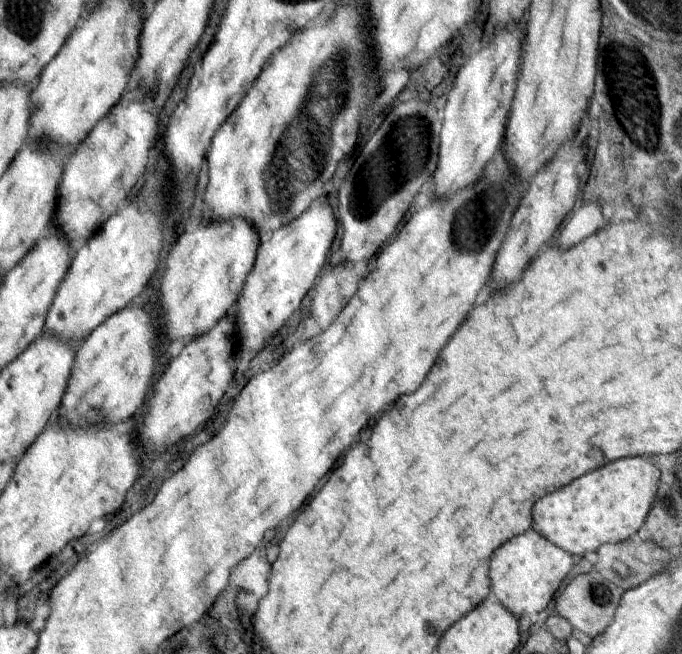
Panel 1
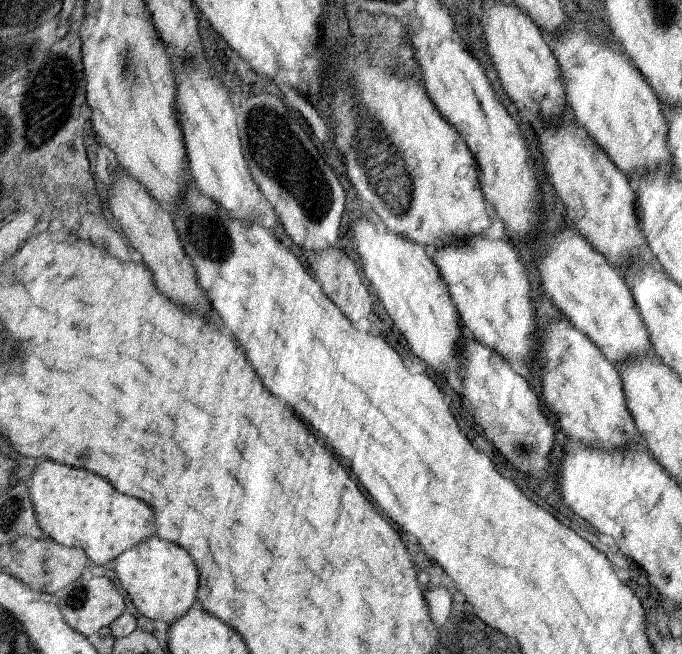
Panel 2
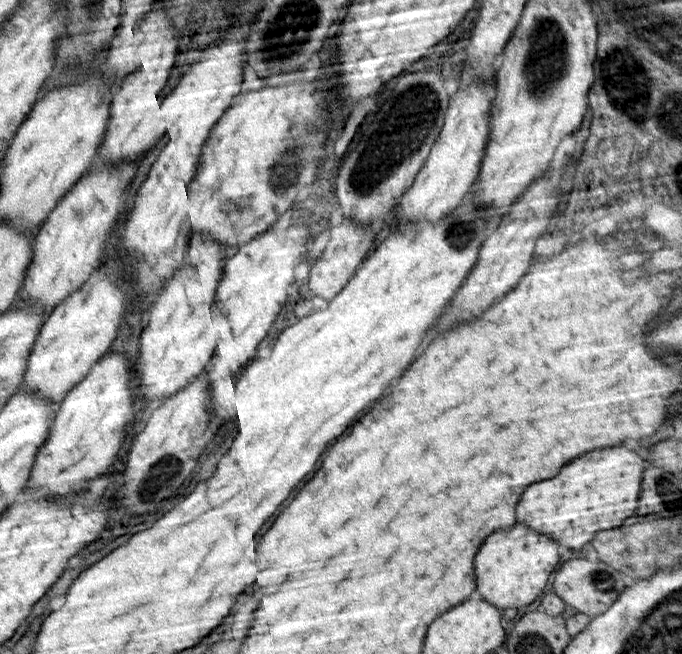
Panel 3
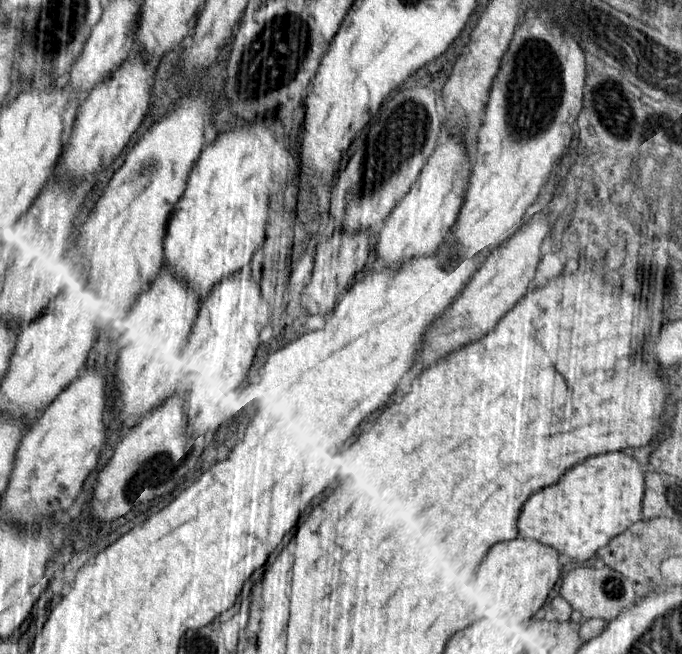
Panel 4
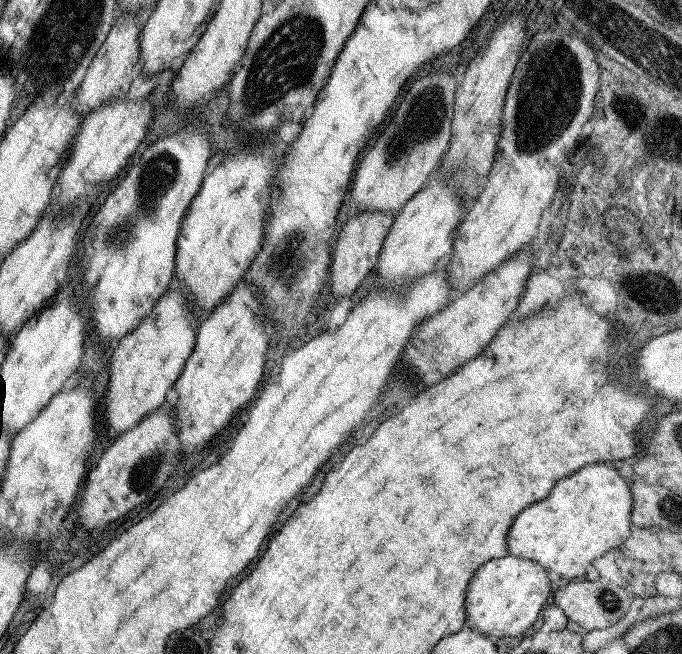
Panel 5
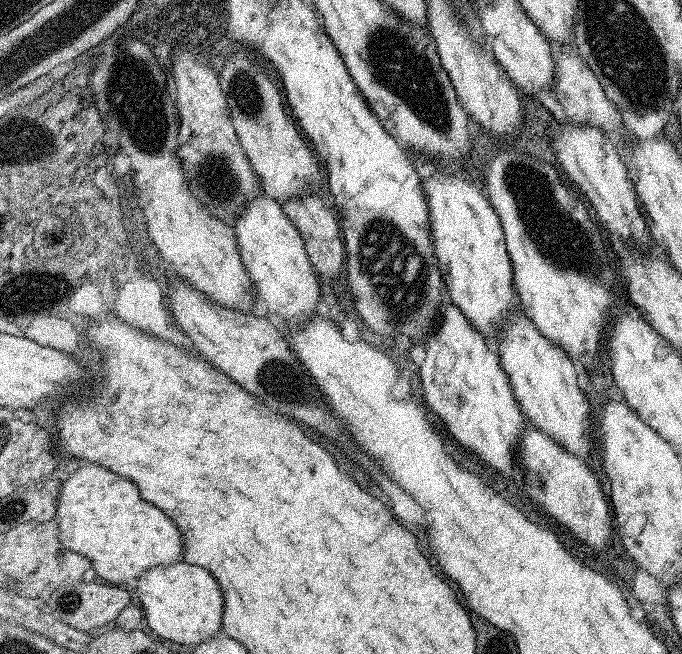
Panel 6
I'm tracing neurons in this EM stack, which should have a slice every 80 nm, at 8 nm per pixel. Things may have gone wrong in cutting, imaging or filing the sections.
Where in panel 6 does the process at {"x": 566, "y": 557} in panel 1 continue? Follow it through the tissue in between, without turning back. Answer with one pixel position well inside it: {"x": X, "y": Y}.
{"x": 181, "y": 603}

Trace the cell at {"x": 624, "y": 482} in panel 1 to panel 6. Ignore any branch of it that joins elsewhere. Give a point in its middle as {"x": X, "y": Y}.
{"x": 100, "y": 516}

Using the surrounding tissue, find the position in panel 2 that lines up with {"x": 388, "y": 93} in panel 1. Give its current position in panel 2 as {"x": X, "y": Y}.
{"x": 293, "y": 93}

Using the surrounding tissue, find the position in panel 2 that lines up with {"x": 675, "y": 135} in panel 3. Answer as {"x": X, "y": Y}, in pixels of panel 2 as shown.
{"x": 2, "y": 153}

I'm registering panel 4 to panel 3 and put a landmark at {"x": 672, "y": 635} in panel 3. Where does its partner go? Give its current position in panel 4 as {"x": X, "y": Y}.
{"x": 681, "y": 640}

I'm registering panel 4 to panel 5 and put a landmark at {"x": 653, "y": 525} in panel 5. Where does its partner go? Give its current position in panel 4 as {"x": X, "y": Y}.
{"x": 658, "y": 512}

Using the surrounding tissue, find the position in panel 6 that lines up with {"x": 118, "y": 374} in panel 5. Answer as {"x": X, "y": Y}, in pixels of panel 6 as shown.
{"x": 563, "y": 374}

